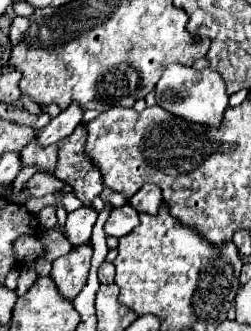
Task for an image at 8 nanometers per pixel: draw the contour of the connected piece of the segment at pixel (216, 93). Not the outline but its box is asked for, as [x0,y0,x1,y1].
[156,64,228,126]

